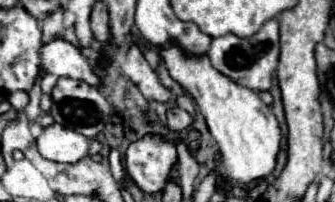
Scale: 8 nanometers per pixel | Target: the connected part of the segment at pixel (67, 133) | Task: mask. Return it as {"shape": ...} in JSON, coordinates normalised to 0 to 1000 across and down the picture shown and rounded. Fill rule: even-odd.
{"shape":[[[152,614],[110,683],[110,743],[128,782],[158,802],[230,802],[266,762],[266,693],[224,644]]]}

